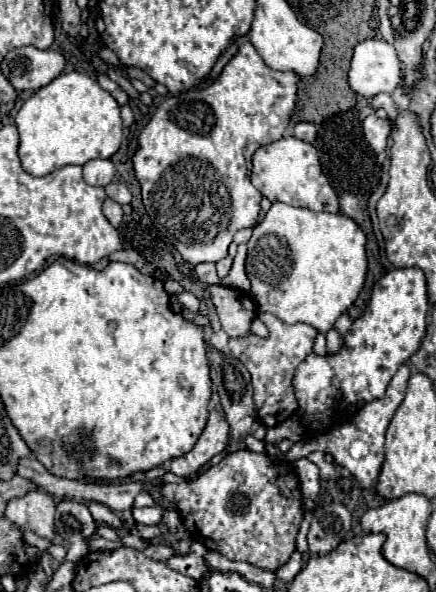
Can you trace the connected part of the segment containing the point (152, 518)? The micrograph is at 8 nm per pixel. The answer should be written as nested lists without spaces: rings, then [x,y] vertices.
[[[143,508],[143,510],[133,510],[133,518],[139,524],[159,524],[163,516],[163,508]]]

